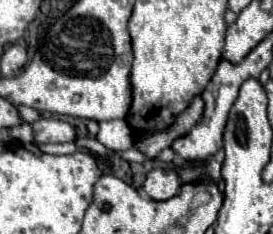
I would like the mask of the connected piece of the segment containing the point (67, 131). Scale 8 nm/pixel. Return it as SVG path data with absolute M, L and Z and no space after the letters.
M40 118L32 124L34 140L36 142L74 142L76 140L76 126L58 120L58 118Z

